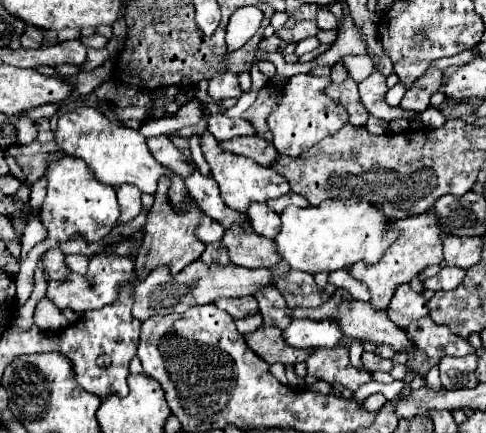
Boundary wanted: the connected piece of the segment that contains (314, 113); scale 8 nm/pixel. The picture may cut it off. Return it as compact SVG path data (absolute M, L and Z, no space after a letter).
M295 74L289 78L289 82L283 88L281 100L277 102L277 108L273 108L267 120L267 126L273 134L273 144L279 154L299 156L309 146L337 132L347 122L345 108L337 106L323 92L329 84L331 84L331 78L319 78L319 76L309 76L309 74Z

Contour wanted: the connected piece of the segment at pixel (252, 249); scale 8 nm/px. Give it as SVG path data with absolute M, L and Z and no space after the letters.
M248 223L233 224L221 240L229 252L229 260L245 268L269 268L279 262L279 254L273 240L257 234Z

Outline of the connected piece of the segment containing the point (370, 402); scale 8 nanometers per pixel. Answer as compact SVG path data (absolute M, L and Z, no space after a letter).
M373 394L373 396L369 396L369 398L363 402L363 408L365 408L365 410L373 410L373 412L377 412L377 410L383 408L385 402L387 402L387 398L385 398L383 394Z

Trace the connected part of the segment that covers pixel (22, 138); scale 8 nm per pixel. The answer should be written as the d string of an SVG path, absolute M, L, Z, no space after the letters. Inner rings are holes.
M29 118L19 120L15 126L17 126L17 142L19 142L19 144L29 144L29 142L37 136L35 124L33 124L33 120L29 120Z

